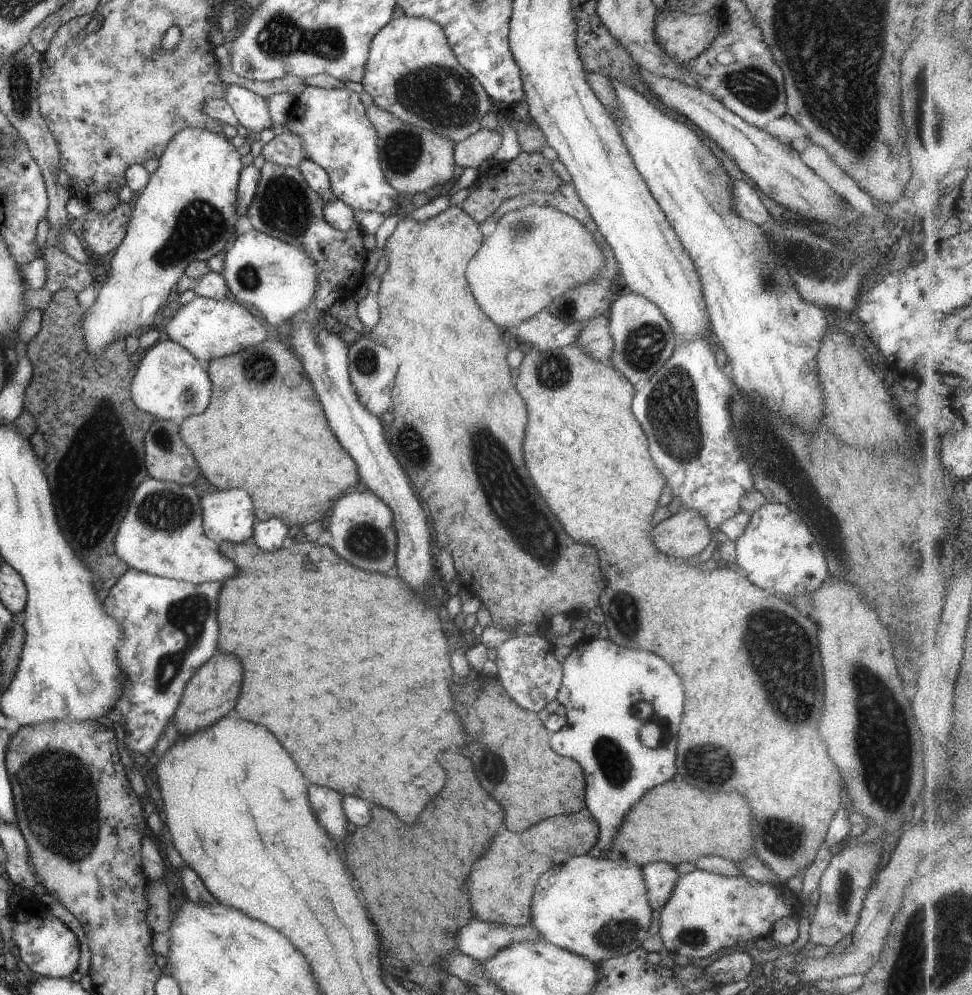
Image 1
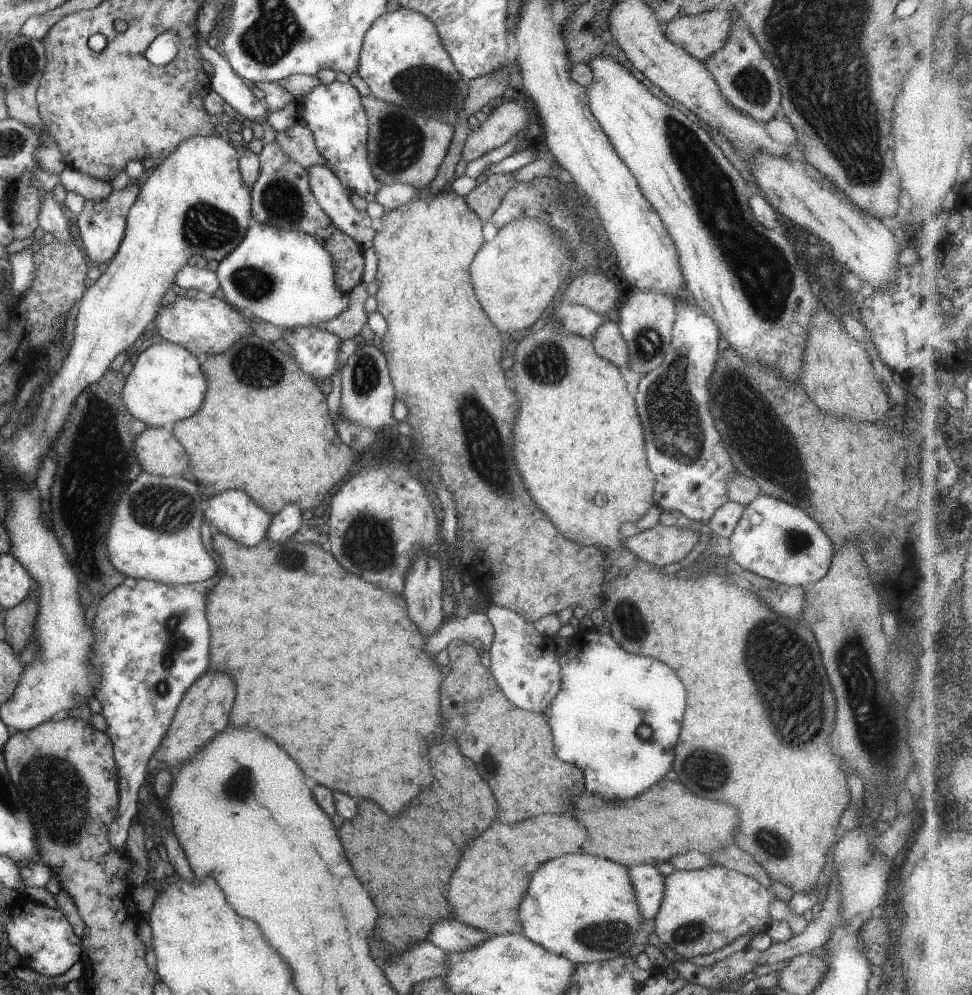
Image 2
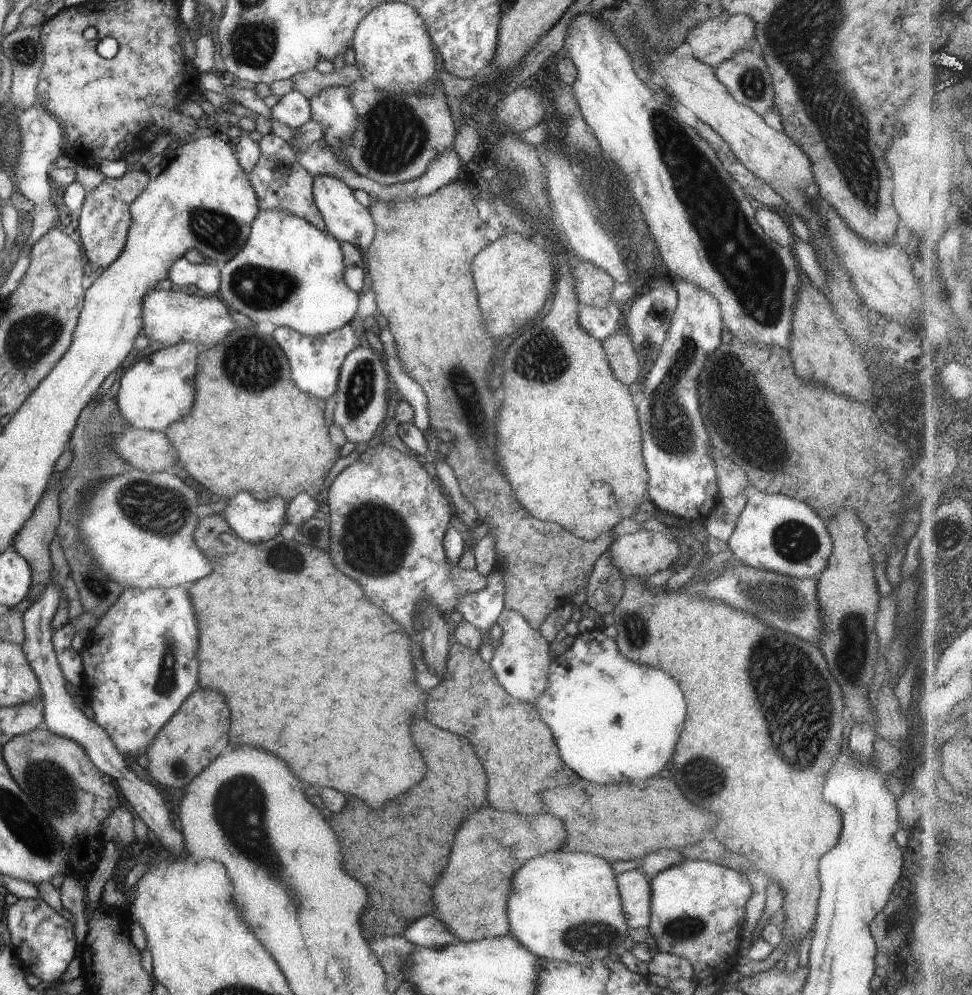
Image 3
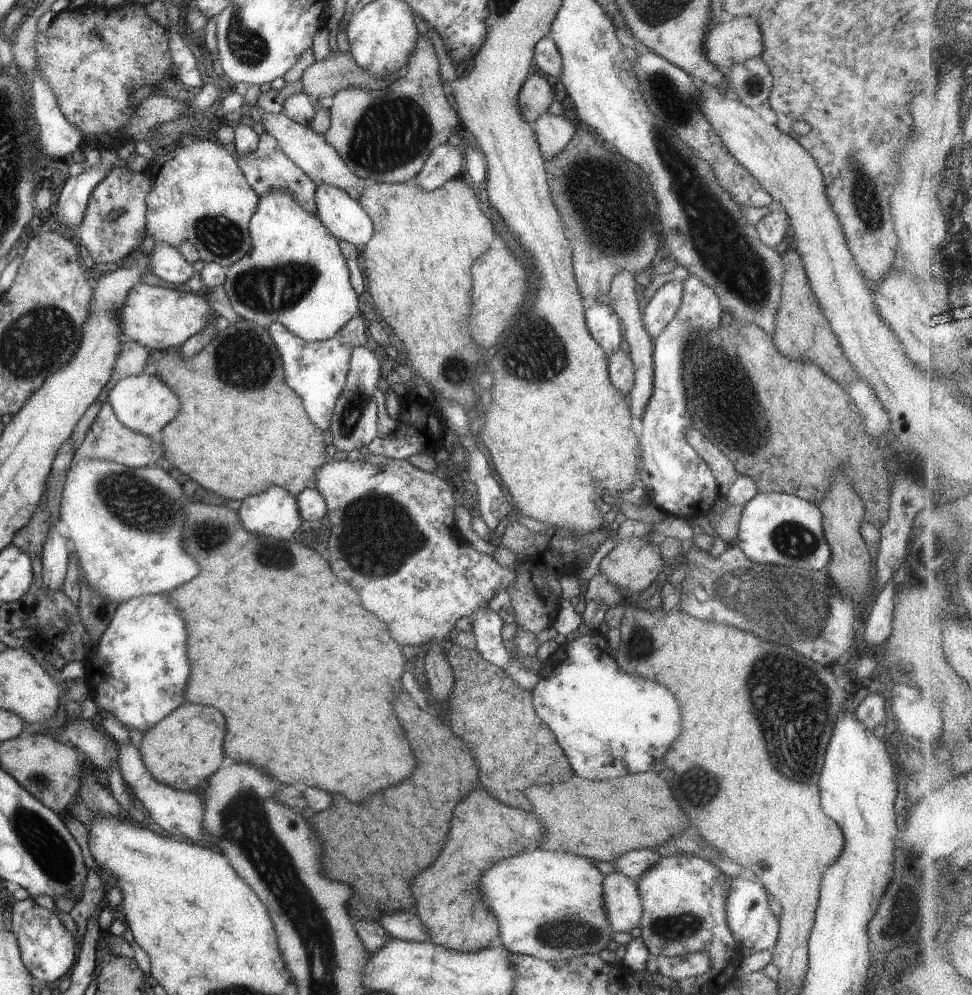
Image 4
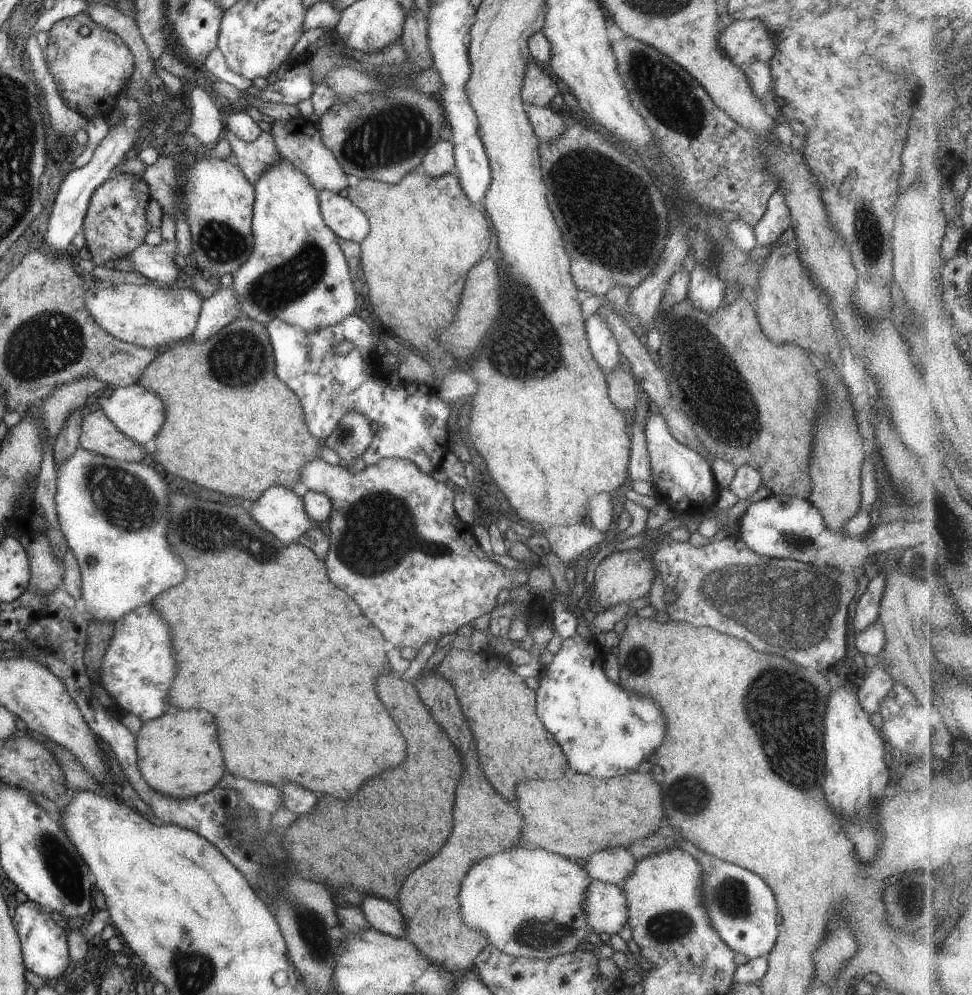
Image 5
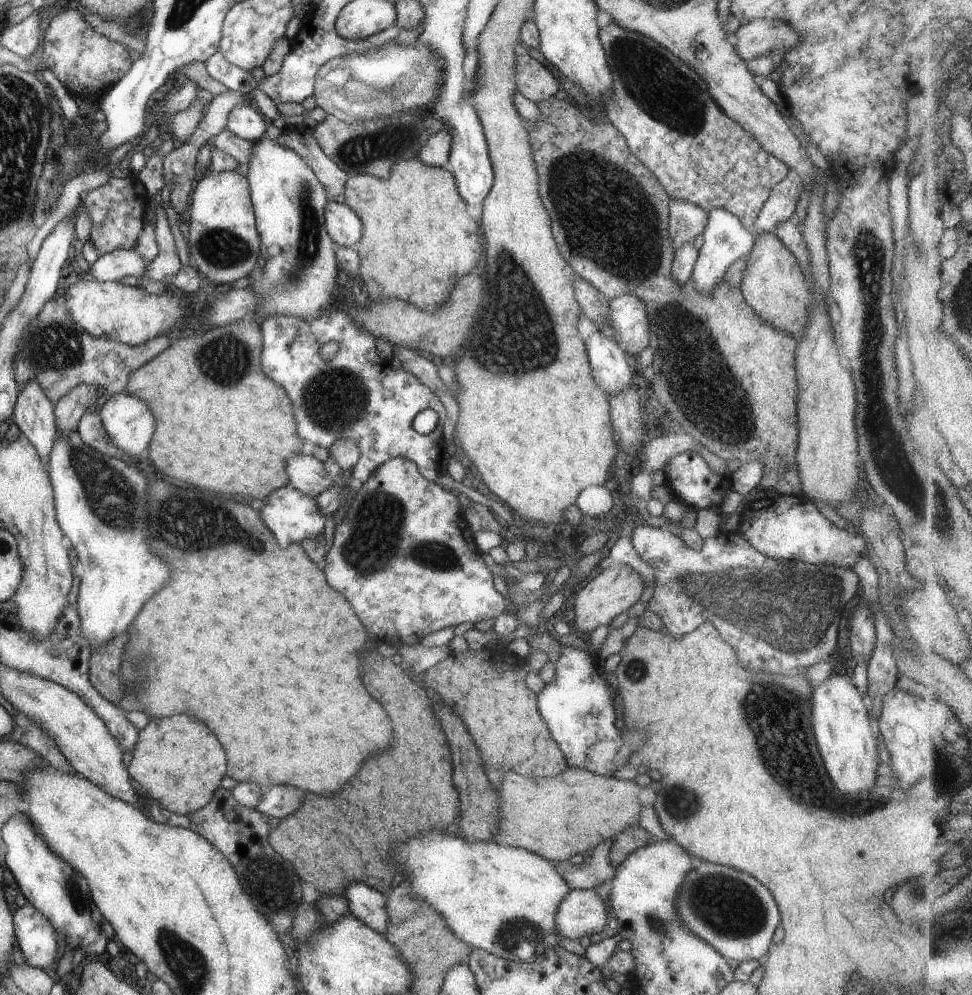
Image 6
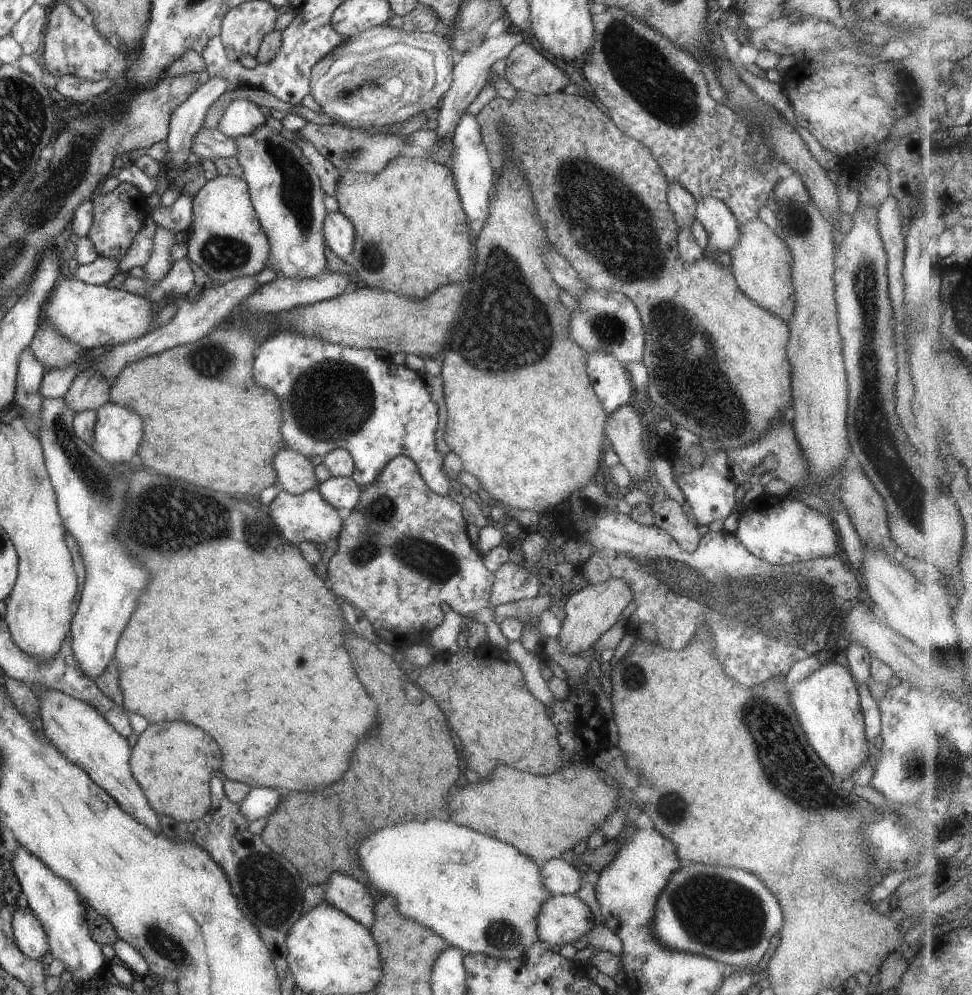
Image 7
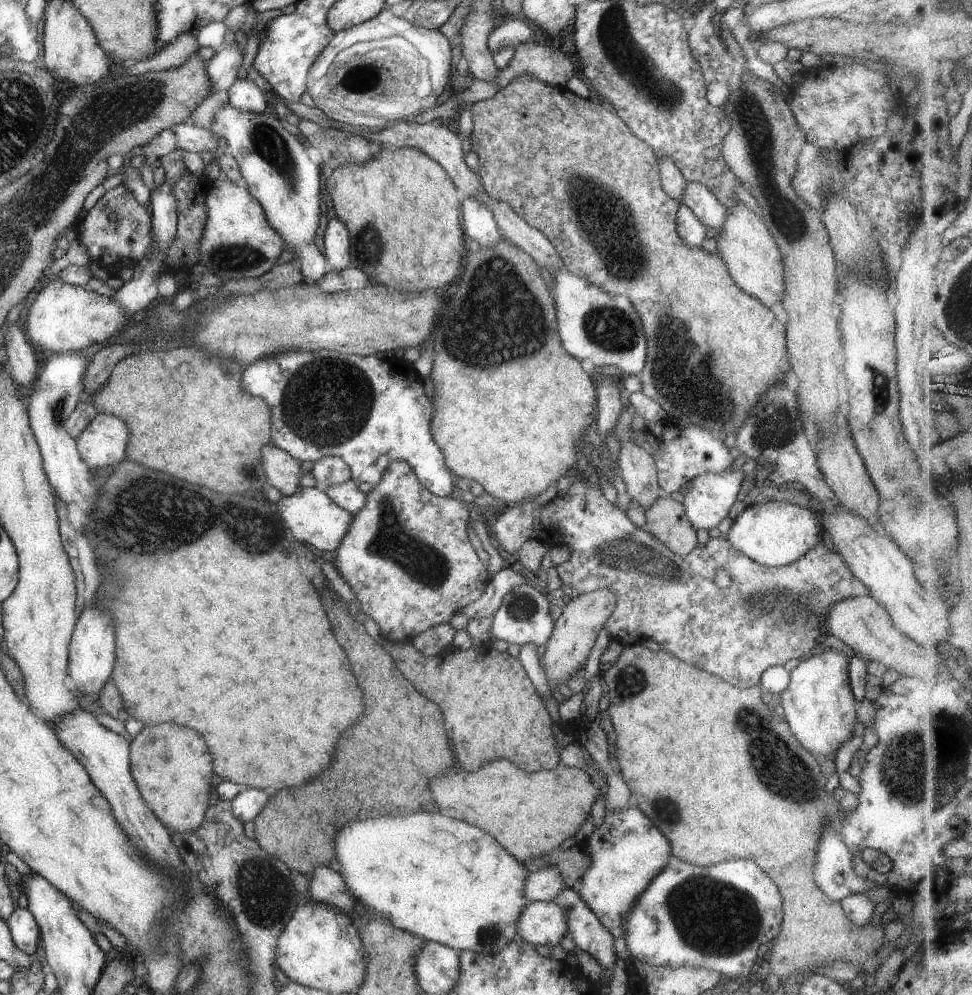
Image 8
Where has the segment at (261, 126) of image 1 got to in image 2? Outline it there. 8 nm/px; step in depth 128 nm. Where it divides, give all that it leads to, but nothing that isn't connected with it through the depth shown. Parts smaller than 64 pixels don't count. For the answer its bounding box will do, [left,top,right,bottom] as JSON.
[196,33,270,124]

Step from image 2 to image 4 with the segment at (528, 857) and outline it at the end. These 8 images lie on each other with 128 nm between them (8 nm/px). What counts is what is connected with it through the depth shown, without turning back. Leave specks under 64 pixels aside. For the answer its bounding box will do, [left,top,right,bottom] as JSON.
[411,786,542,952]

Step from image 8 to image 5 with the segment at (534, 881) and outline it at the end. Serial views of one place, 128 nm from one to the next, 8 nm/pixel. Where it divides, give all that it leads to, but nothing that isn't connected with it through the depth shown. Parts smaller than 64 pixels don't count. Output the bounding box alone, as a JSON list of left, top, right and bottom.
[583,847,636,885]

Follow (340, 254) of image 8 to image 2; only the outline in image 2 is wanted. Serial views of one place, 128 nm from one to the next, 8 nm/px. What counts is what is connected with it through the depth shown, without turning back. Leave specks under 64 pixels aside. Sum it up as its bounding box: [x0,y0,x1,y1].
[308,165,377,249]

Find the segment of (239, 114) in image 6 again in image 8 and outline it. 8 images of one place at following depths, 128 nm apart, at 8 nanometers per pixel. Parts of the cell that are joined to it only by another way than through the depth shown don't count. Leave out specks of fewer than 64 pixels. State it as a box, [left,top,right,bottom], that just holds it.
[228,79,268,114]

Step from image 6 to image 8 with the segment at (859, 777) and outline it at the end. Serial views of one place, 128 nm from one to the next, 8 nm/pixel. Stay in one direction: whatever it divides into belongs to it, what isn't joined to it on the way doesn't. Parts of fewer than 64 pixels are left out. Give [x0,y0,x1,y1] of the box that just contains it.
[780,644,858,763]

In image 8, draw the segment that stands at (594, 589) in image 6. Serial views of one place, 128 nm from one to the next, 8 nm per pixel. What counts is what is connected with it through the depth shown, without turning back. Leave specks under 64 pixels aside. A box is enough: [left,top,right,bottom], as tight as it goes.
[538,588,616,691]

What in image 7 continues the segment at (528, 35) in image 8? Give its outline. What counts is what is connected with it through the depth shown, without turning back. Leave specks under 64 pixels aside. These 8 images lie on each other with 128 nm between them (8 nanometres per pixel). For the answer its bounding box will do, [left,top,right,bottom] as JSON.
[435,28,531,140]

